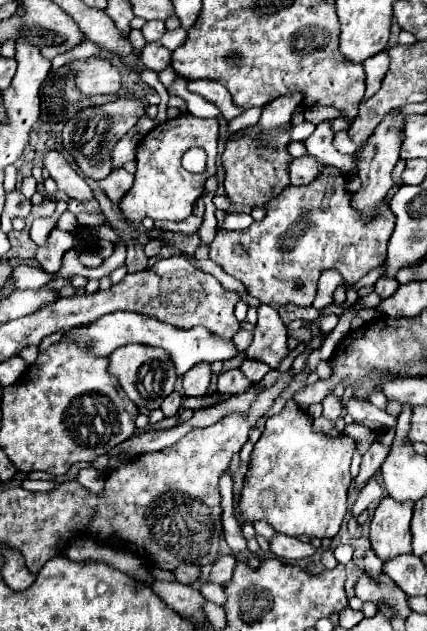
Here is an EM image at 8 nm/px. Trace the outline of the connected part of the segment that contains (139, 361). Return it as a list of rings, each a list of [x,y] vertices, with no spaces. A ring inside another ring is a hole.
[[[127,344],[127,346],[117,348],[111,354],[109,372],[113,376],[117,376],[125,394],[139,408],[149,408],[149,410],[155,410],[161,406],[165,396],[169,396],[173,392],[173,384],[177,380],[177,370],[175,370],[169,354],[163,348],[153,348],[153,346],[145,346],[145,344]]]

